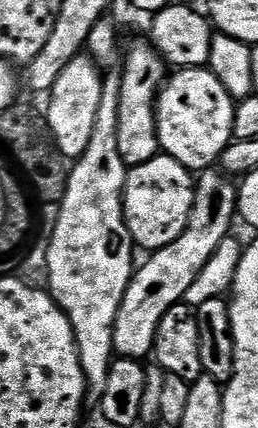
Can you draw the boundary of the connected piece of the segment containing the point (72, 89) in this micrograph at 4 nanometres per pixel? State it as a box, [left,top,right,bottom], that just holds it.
[47,55,103,159]

